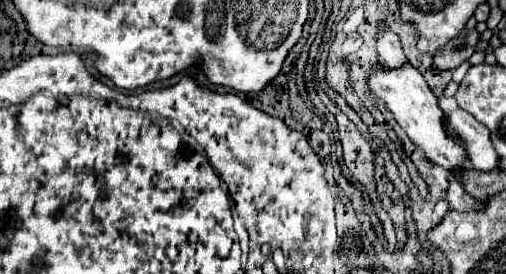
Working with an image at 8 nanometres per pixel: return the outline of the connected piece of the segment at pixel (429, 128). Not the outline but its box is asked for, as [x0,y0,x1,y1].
[366,63,464,171]

